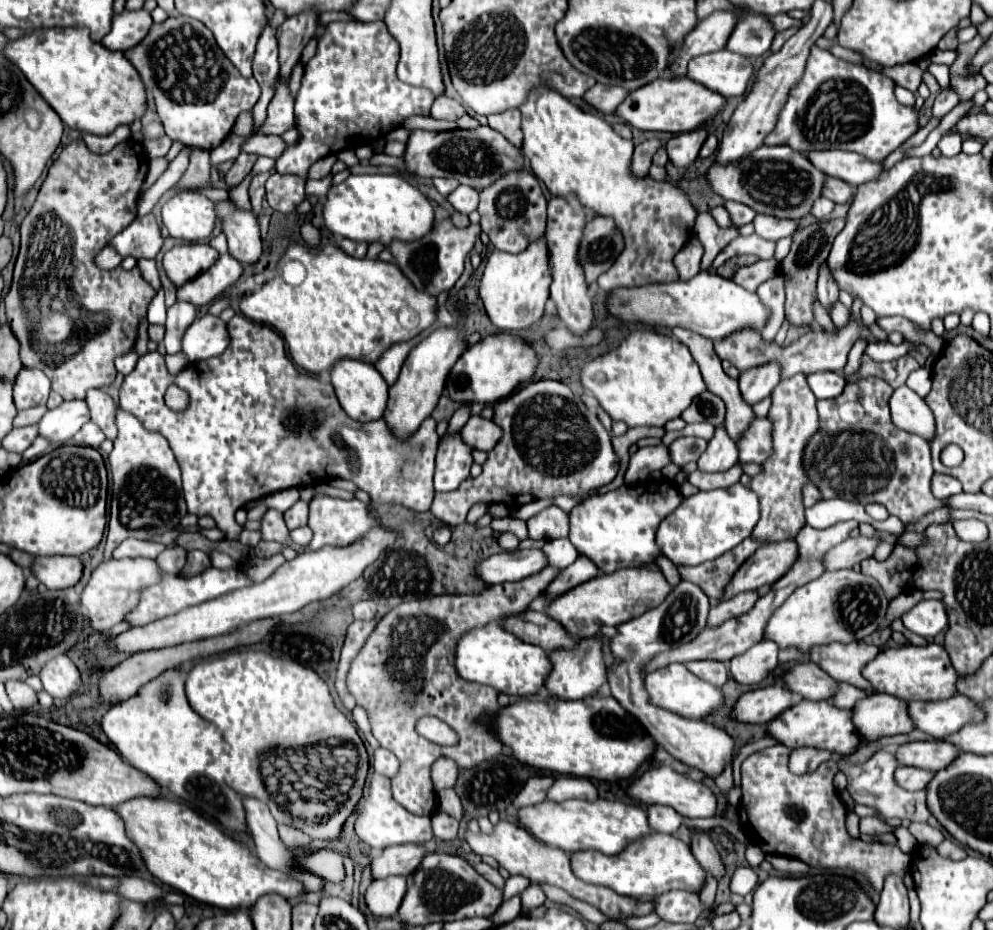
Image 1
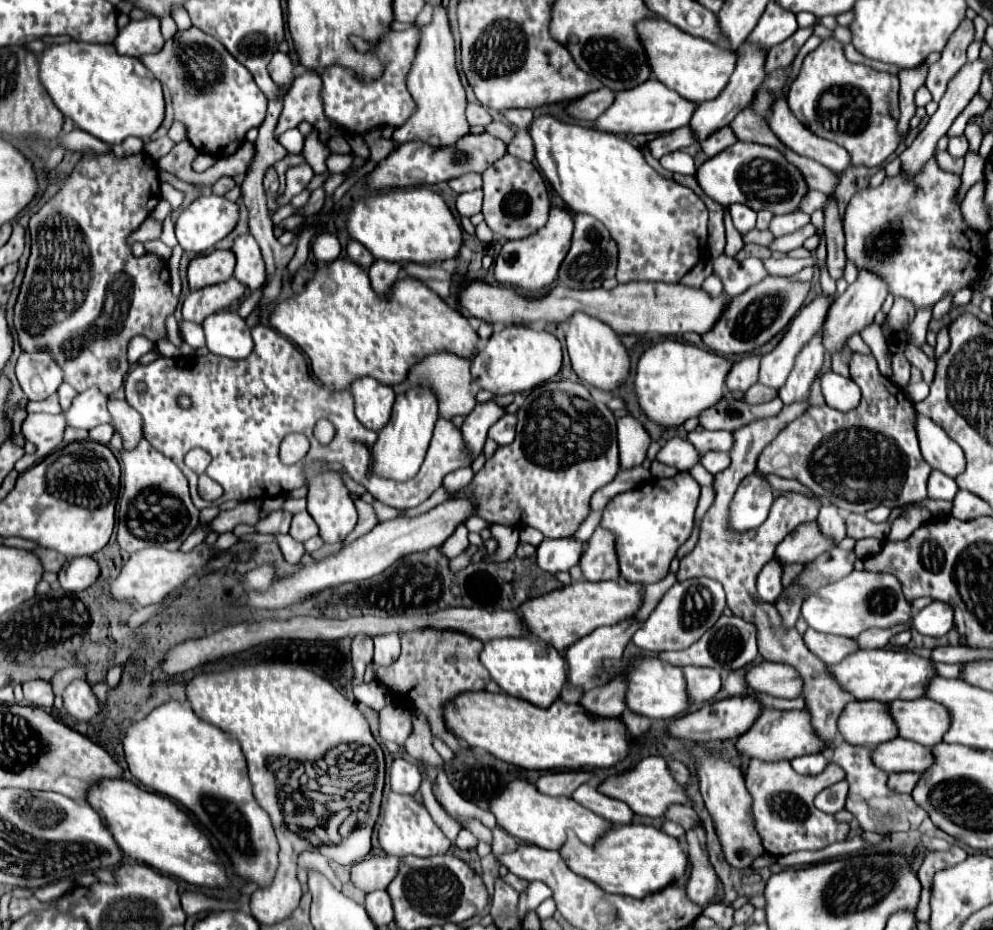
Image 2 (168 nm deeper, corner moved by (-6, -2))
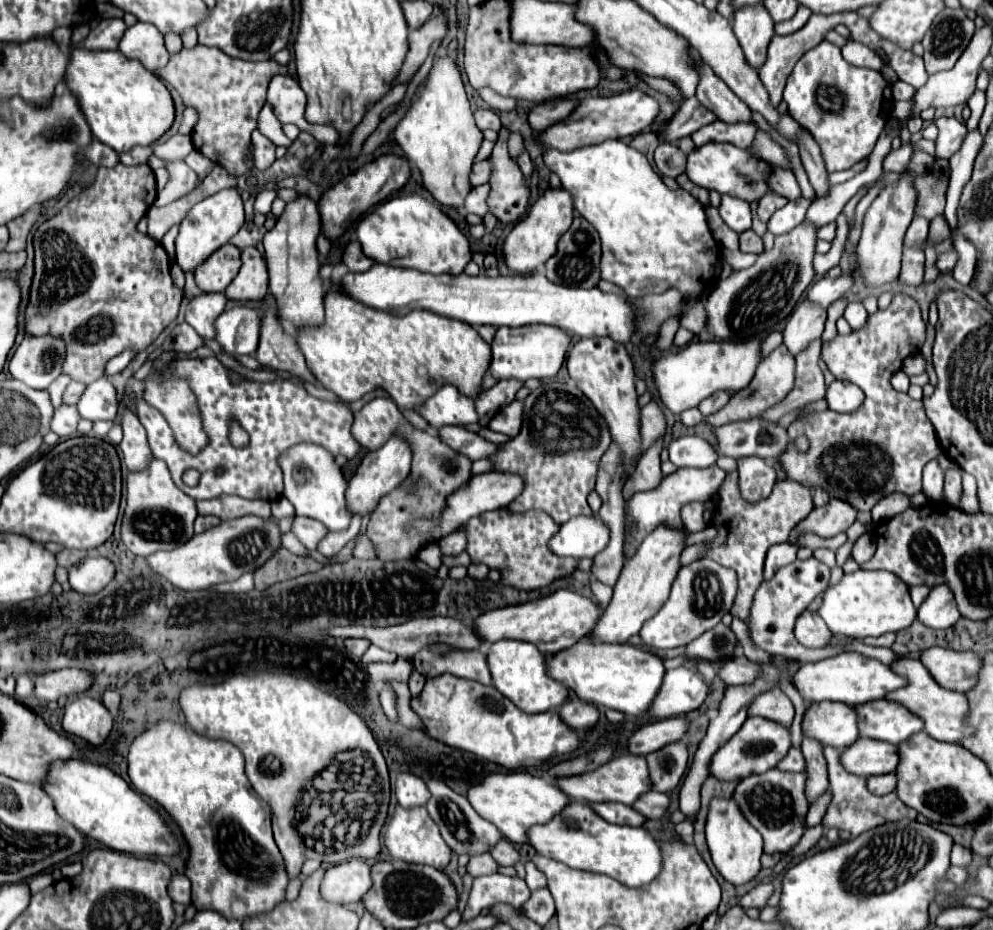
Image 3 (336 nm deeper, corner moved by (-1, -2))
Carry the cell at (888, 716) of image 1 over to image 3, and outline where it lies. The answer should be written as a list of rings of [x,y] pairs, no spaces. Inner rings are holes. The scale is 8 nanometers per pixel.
[[[813,703],[801,721],[803,735],[819,741],[823,747],[845,749],[859,739],[855,709],[847,703]]]

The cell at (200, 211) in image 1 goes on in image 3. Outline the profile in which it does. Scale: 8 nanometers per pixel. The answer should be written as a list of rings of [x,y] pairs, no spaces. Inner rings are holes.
[[[235,187],[231,189],[221,189],[215,195],[203,199],[197,203],[187,217],[181,221],[179,227],[179,237],[175,241],[177,247],[177,265],[181,267],[183,273],[195,271],[213,251],[217,251],[221,245],[229,243],[229,239],[243,227],[245,215],[243,215],[243,201],[241,195]]]

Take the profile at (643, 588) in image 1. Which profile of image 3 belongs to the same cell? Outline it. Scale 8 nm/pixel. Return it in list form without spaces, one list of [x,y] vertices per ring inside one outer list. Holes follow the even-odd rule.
[[[559,589],[549,597],[487,611],[473,621],[473,631],[477,631],[479,639],[483,639],[485,643],[495,643],[499,639],[517,639],[533,643],[545,655],[553,655],[557,651],[563,651],[563,647],[571,647],[579,639],[583,639],[595,627],[599,611],[599,605],[589,597]]]

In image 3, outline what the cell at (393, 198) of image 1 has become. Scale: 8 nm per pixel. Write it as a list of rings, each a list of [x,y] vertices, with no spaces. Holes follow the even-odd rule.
[[[403,195],[379,203],[359,219],[357,237],[365,255],[391,267],[417,269],[433,275],[461,275],[465,265],[471,261],[469,239],[437,203],[421,195]]]

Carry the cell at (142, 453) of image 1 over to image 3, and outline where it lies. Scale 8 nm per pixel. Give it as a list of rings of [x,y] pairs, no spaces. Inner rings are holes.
[[[153,459],[145,471],[129,473],[127,477],[127,509],[121,525],[123,543],[141,557],[149,557],[157,551],[171,551],[193,537],[193,521],[197,517],[195,501],[183,495],[171,479],[167,465]]]

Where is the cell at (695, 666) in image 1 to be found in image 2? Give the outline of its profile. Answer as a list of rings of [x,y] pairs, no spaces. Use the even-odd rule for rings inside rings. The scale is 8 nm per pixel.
[[[684,667],[684,677],[696,703],[710,701],[720,691],[722,685],[720,673],[708,667]]]

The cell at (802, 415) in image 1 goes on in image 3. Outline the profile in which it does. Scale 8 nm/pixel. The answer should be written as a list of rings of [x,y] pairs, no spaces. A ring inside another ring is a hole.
[[[809,299],[801,301],[793,311],[793,315],[789,317],[783,331],[787,349],[793,355],[797,355],[807,347],[807,343],[811,343],[811,339],[821,337],[825,319],[827,319],[827,309],[819,307],[817,303],[811,303]]]

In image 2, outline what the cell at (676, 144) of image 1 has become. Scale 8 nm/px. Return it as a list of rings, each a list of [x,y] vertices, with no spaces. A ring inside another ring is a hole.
[[[744,43],[738,51],[738,63],[736,63],[736,71],[732,73],[732,79],[728,83],[728,87],[712,101],[708,103],[700,103],[696,109],[696,115],[692,115],[690,121],[690,129],[694,133],[696,143],[706,141],[714,131],[726,127],[732,123],[732,119],[746,109],[746,105],[750,103],[752,95],[756,93],[756,87],[760,85],[760,79],[764,79],[764,53],[766,51],[752,51],[752,47],[748,47],[748,43]]]

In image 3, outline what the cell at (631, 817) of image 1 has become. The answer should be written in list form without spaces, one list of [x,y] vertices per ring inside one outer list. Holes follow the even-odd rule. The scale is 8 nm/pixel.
[[[515,771],[487,775],[481,783],[467,789],[467,801],[483,819],[491,821],[507,841],[525,843],[527,827],[535,823],[547,823],[547,819],[555,817],[555,813],[569,803],[569,797],[559,791],[555,783],[543,777],[535,777],[527,771]]]

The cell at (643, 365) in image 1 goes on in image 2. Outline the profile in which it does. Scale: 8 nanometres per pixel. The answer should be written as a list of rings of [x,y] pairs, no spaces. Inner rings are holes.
[[[670,339],[654,343],[640,355],[636,363],[634,395],[638,407],[652,423],[662,427],[680,427],[686,419],[696,417],[700,411],[712,407],[716,399],[722,399],[728,367],[728,359],[690,343]]]

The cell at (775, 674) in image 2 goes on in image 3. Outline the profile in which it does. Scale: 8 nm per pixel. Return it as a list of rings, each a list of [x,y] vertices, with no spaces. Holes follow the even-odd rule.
[[[737,651],[731,659],[727,659],[717,669],[717,675],[727,685],[743,685],[743,683],[751,683],[751,679],[755,679],[755,675],[759,675],[759,665],[749,661],[741,651]]]

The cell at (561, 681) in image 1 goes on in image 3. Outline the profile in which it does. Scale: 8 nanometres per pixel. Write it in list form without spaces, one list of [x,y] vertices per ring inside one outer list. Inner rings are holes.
[[[667,525],[655,527],[639,545],[637,553],[625,561],[625,567],[615,583],[615,593],[609,607],[597,621],[595,637],[603,643],[627,643],[631,635],[637,635],[647,619],[651,619],[663,603],[669,599],[671,585],[681,567],[681,553],[687,545],[687,529],[671,529]]]

